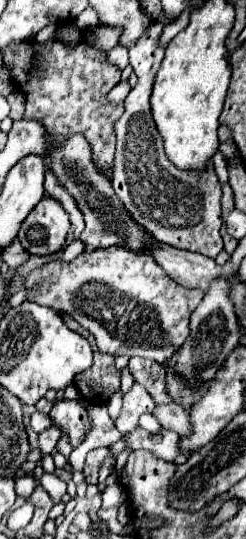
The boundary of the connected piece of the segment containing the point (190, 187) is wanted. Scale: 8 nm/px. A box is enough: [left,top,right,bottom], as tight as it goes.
[112,22,222,258]

